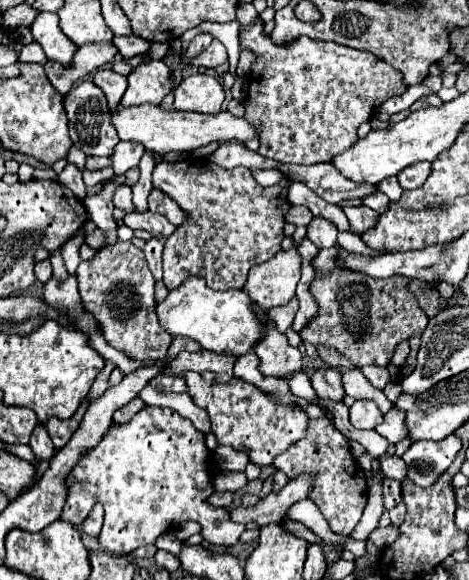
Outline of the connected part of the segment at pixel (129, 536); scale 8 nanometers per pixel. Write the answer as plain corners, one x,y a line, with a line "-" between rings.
145,406
135,418
125,424
111,424
109,430
103,434
99,444
87,450
73,470
67,474
67,498
61,510
61,518
71,522
73,526
81,526
89,516
95,504
105,508
105,524
101,530
101,546
117,556
129,554
139,546
155,544
155,540
163,534
173,530
175,526
195,520
201,524
201,536
209,544
217,546
233,546
237,544
241,532
245,530
243,524
231,520
231,512
227,508
217,508
209,504
209,496
215,492
213,486
213,454
205,444
205,436
181,418
173,410
167,408
153,408

